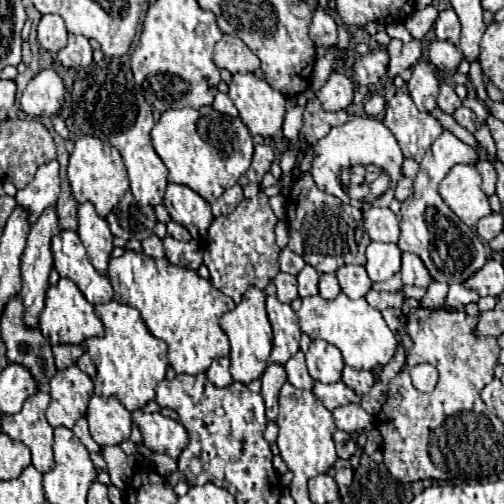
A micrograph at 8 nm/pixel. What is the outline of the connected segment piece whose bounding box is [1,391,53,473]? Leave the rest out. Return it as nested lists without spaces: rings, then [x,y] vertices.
[[[37,391],[23,403],[17,415],[3,415],[1,429],[11,439],[21,439],[33,457],[37,471],[45,473],[53,467],[53,427],[45,419],[45,409],[49,405],[49,395]]]

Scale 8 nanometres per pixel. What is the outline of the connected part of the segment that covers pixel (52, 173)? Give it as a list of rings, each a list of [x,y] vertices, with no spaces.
[[[51,161],[49,165],[41,165],[35,173],[35,179],[21,191],[17,191],[17,205],[27,211],[27,219],[33,225],[39,215],[53,207],[59,195],[59,163]]]

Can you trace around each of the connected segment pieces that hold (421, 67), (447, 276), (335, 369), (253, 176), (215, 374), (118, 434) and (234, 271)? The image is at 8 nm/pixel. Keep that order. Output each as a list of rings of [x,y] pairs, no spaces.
[[[419,61],[413,65],[413,77],[407,83],[409,95],[413,97],[415,105],[425,111],[433,111],[437,107],[437,93],[439,81],[427,61]]]
[[[443,131],[443,135],[431,145],[429,153],[421,161],[421,169],[415,177],[413,193],[401,203],[399,211],[399,249],[409,251],[421,257],[425,263],[429,275],[437,283],[463,283],[469,277],[473,277],[487,261],[485,245],[481,237],[477,237],[475,229],[469,229],[441,199],[439,195],[439,183],[445,179],[449,169],[457,163],[463,165],[475,165],[479,161],[479,153],[471,147],[459,141],[449,131]]]
[[[313,341],[305,353],[309,375],[319,383],[337,383],[343,371],[343,359],[337,347],[325,341]]]
[[[269,143],[255,145],[253,161],[251,161],[251,167],[247,169],[247,179],[249,181],[255,181],[255,183],[261,183],[263,175],[267,171],[270,171],[271,161],[273,159],[275,159],[275,153],[273,153],[273,147]]]
[[[219,357],[211,363],[209,371],[207,371],[207,379],[217,385],[217,387],[227,387],[233,383],[231,373],[229,373],[229,357]]]
[[[93,395],[87,405],[89,433],[99,445],[119,445],[131,433],[131,413],[115,397]]]
[[[259,191],[253,199],[243,199],[237,209],[229,215],[215,217],[207,231],[205,241],[205,265],[211,273],[211,283],[215,289],[231,297],[235,303],[241,301],[249,287],[265,289],[269,281],[279,273],[279,245],[275,241],[277,217],[269,207],[269,197]]]

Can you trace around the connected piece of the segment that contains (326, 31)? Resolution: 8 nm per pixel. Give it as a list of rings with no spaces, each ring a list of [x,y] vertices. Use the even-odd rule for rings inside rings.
[[[323,9],[313,11],[313,19],[309,25],[309,37],[315,45],[335,45],[337,43],[337,23]],[[325,37],[325,43],[323,43]]]

